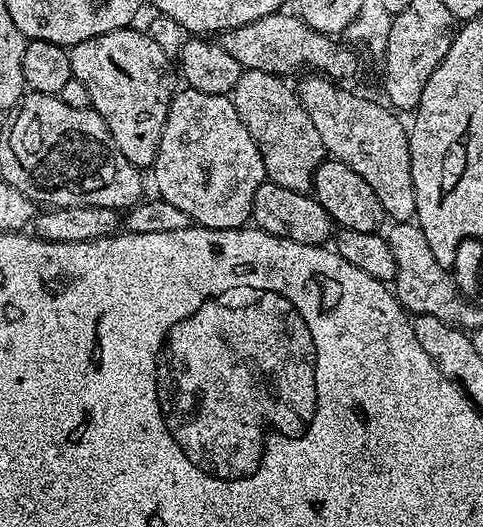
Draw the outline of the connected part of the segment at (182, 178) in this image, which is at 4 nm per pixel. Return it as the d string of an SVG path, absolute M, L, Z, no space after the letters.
M191 87L179 90L177 94L175 94L174 100L170 103L170 108L166 114L164 133L160 137L158 152L156 153L156 157L152 164L152 172L153 171L154 183L158 186L158 191L156 191L157 198L168 201L171 205L176 205L176 209L180 209L180 213L188 213L191 224L199 227L207 227L213 231L227 231L228 229L247 226L247 224L251 222L250 214L252 213L252 197L256 197L256 189L260 189L260 185L267 182L264 161L260 157L260 149L256 145L256 141L252 141L252 133L248 133L244 121L240 121L240 113L236 113L234 103L229 95L200 93Z

